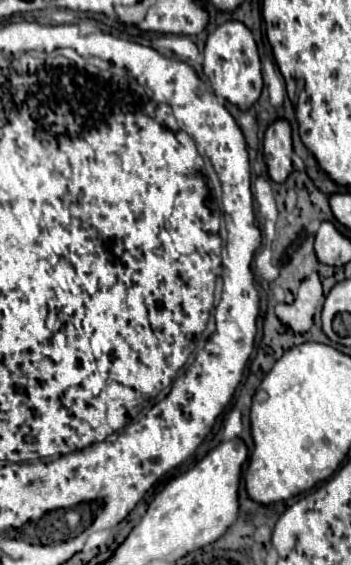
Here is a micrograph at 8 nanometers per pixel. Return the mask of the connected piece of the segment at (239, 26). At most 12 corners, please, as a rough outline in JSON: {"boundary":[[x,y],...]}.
{"boundary":[[228,20],[208,34],[204,74],[214,92],[250,108],[262,64],[250,28]]}

